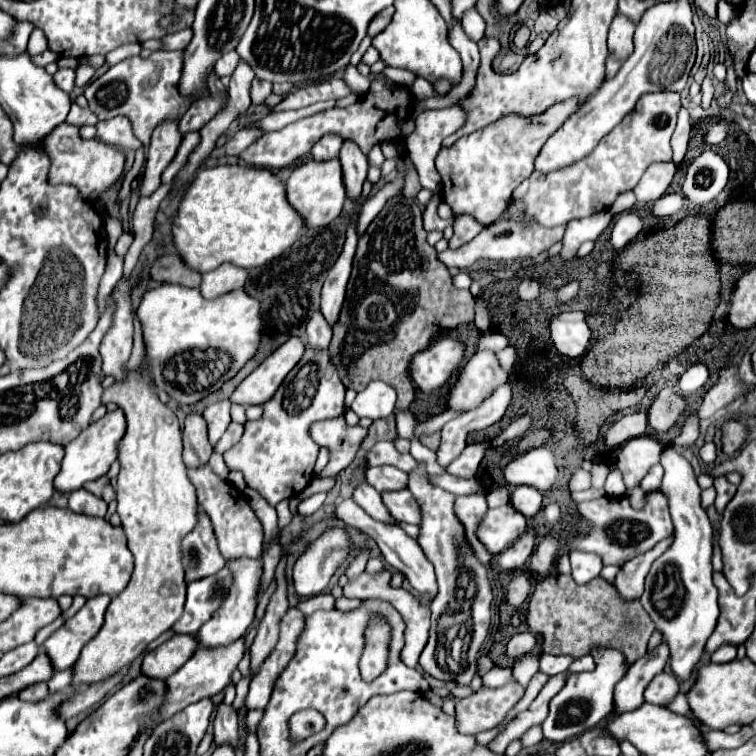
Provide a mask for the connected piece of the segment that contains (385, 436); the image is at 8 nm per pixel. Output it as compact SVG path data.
M391 415L387 419L373 421L367 433L367 445L371 447L377 441L395 441L395 437L397 437L397 423L395 423L395 415Z

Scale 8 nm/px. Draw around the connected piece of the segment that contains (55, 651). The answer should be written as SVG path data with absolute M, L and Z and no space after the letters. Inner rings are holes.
M99 595L87 599L87 603L75 613L75 617L67 619L47 641L45 641L45 651L51 657L51 663L57 671L69 669L79 653L81 647L97 635L97 631L103 625L103 615L107 611L111 597L109 595Z

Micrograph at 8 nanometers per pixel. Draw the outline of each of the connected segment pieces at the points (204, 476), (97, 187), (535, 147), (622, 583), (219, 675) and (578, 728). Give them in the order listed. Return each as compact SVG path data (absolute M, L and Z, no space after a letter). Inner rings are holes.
M201 465L199 469L187 469L187 477L197 489L199 505L205 509L205 513L213 521L213 529L215 529L215 537L217 537L221 555L225 559L261 557L263 531L261 531L261 523L255 517L253 509L249 507L247 499L239 491L235 491L223 477L213 473L213 469L209 465Z
M69 123L57 125L41 141L41 149L47 151L47 157L51 161L49 183L73 185L79 189L79 195L83 199L89 199L93 193L97 193L99 197L107 197L121 189L121 181L125 175L125 161L127 161L121 149L115 149L113 145L103 145L103 141L99 139L81 139L79 129Z
M575 97L555 103L535 117L519 117L517 113L509 113L485 129L461 137L455 145L443 147L439 151L439 161L435 159L441 175L443 201L451 205L455 215L469 213L483 225L495 221L503 213L513 189L533 173L535 153L539 153L547 137L551 137L551 133L555 133L555 129L559 129L559 125L563 125L563 121L567 121L567 117L581 107L583 101Z
M671 537L661 541L659 545L655 545L653 549L649 549L647 553L639 555L639 557L627 561L619 569L613 585L619 593L619 597L623 597L623 601L633 601L633 599L639 599L643 595L643 583L645 583L645 577L651 569L651 563L671 545L671 541L673 541Z
M241 637L239 641L233 641L227 647L219 647L219 649L197 649L195 655L177 671L167 679L167 697L165 697L165 705L161 707L161 713L157 715L159 721L179 713L183 707L201 701L205 697L213 697L219 691L223 691L229 683L231 683L231 675L237 669L239 661L245 655L245 637Z
M595 649L593 659L597 663L597 669L591 673L575 673L569 677L567 685L551 699L549 703L549 715L543 721L543 739L553 741L553 743L563 743L571 737L577 737L601 721L609 717L613 711L613 687L615 683L625 675L625 659L619 651L615 649Z

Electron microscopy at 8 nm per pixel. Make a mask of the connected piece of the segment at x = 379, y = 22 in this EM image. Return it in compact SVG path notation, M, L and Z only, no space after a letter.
M387 7L387 9L383 9L381 13L377 13L377 15L373 17L373 21L369 23L369 35L375 37L377 33L381 33L381 31L389 25L391 17L393 17L393 7Z

